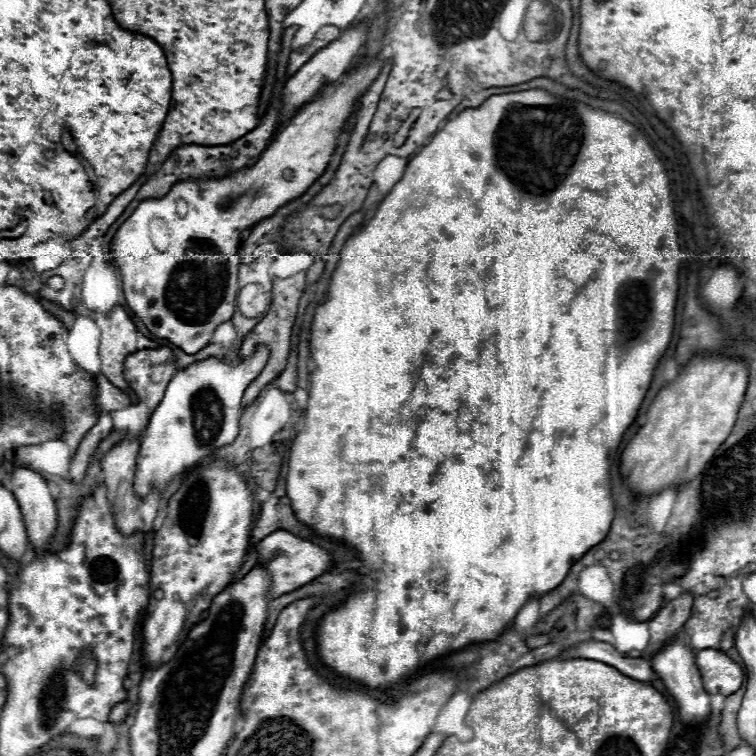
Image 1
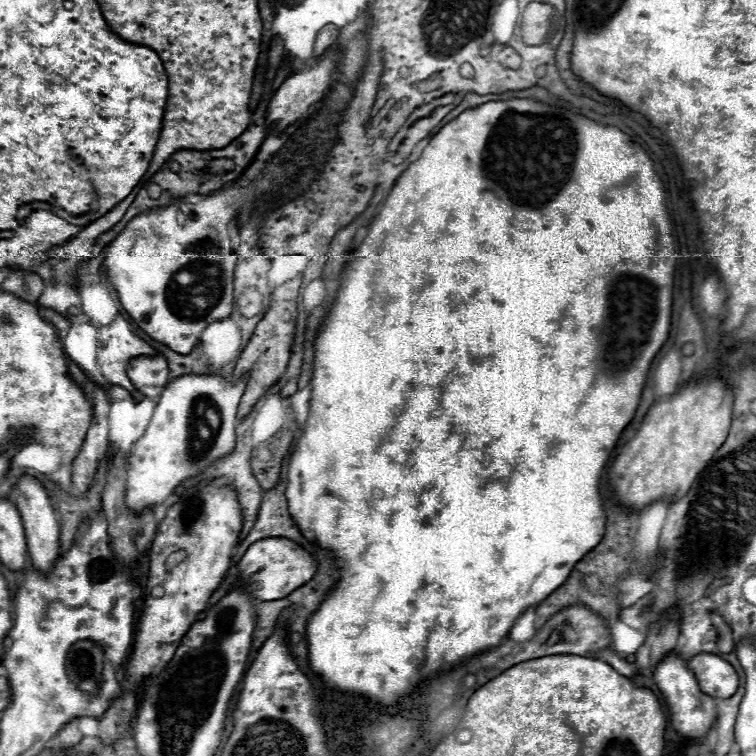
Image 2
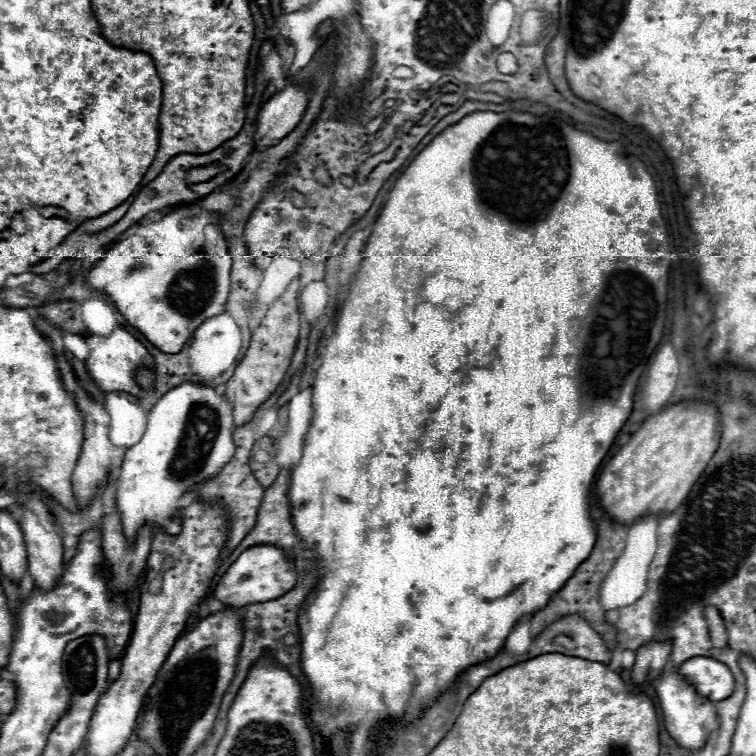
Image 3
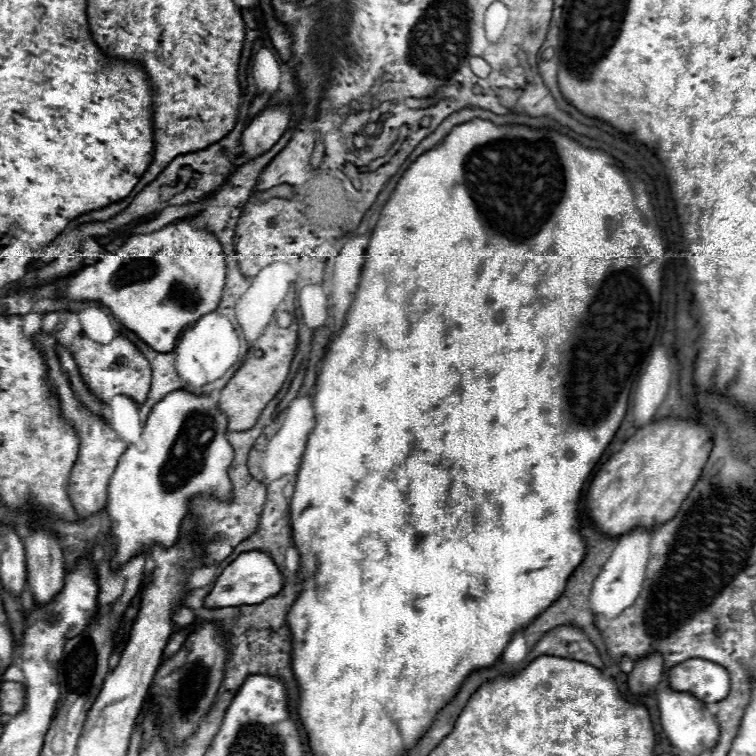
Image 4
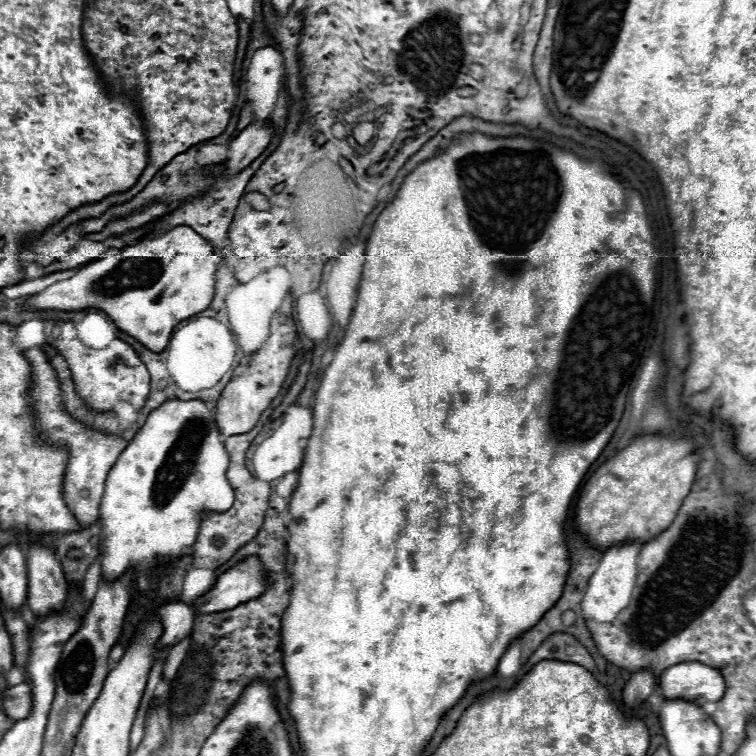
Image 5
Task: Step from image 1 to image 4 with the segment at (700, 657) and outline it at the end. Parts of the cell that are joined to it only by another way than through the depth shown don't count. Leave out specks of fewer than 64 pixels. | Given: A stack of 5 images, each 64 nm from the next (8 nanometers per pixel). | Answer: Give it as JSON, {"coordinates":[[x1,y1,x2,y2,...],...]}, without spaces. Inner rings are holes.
{"coordinates":[[692,658,670,668,668,684,676,692,690,692,698,700,710,704,728,696,730,678,728,672,714,662]]}

